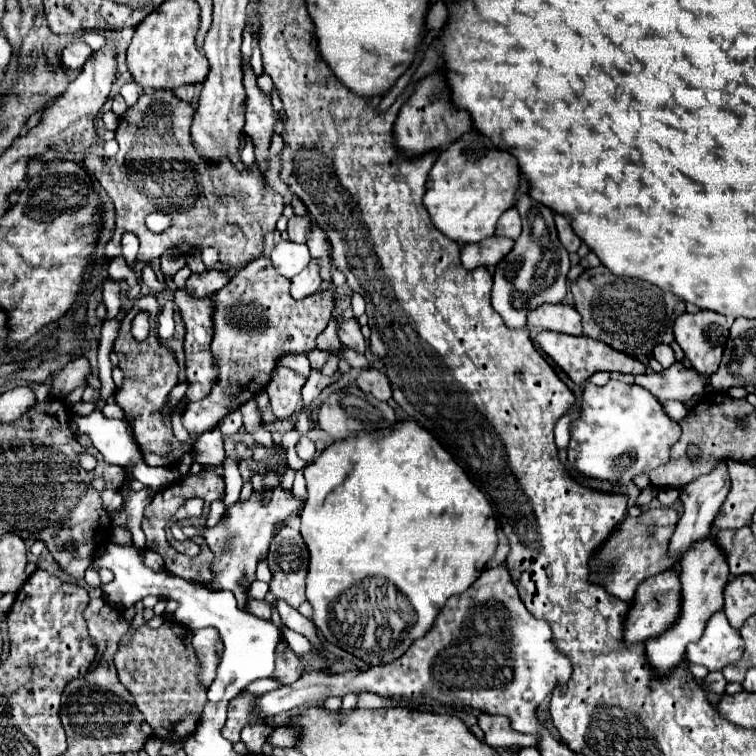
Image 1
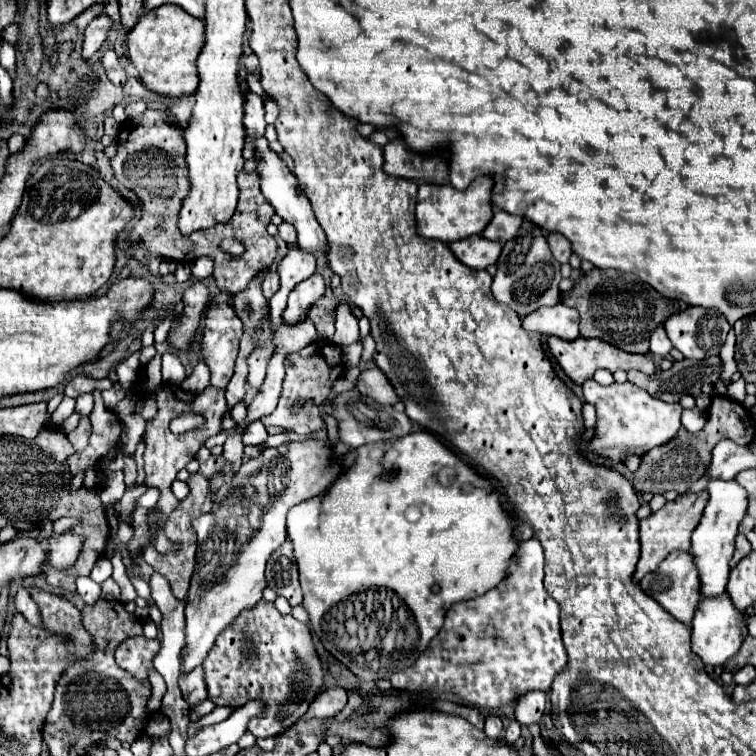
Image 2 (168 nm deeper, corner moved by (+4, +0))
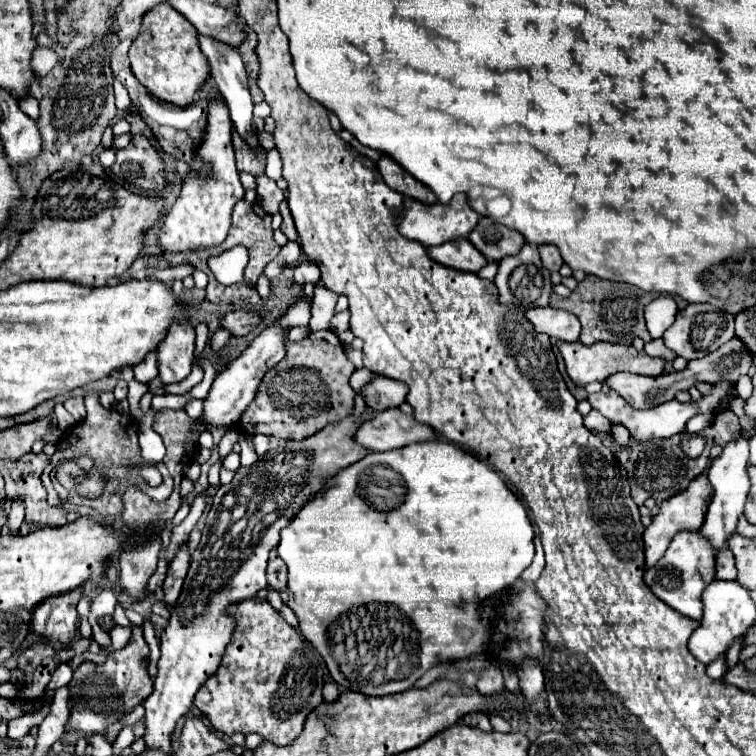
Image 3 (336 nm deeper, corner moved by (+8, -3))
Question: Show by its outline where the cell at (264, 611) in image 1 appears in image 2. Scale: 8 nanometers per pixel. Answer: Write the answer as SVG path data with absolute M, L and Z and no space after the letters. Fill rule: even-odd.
M261 599L251 611L243 611L219 635L219 639L215 641L215 647L211 649L211 655L207 655L207 659L203 661L203 671L205 671L205 683L207 683L207 698L215 705L231 706L237 709L253 699L260 699L265 703L265 709L261 711L261 715L257 715L249 723L249 731L255 737L277 737L277 735L285 733L289 727L293 727L307 713L309 705L317 697L319 689L323 687L323 675L325 675L325 671L321 667L321 659L315 651L309 627L305 623L299 623L291 615L281 615L275 609L275 605L265 599ZM245 637L255 643L253 645L255 655L251 661L245 659L245 653L243 653Z

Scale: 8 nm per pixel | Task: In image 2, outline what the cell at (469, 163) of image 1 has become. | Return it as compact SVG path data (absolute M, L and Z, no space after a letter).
M479 177L473 181L465 191L455 191L449 185L419 185L417 195L417 235L425 239L437 239L443 243L459 241L469 235L479 235L483 227L491 221L493 207L491 207L491 177Z

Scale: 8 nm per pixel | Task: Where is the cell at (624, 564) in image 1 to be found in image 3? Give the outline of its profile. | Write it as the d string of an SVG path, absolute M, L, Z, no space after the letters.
M703 472L699 478L695 478L695 482L689 484L687 490L675 494L673 498L669 498L667 502L661 504L659 508L659 514L653 516L653 522L645 528L645 534L643 534L643 544L645 544L645 570L655 566L657 560L665 554L671 538L677 534L677 532L683 532L683 530L699 530L701 524L703 524L703 518L705 518L705 512L707 512L707 504L711 502L711 484L707 482L707 474Z

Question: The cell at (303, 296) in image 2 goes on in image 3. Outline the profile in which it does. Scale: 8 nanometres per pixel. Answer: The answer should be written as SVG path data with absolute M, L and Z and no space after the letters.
M303 284L303 296L287 306L287 310L277 318L273 324L269 324L253 342L247 346L237 360L233 360L221 374L217 374L209 396L205 398L205 412L201 420L205 424L223 424L225 428L231 428L243 414L243 410L251 404L255 398L257 386L261 378L285 356L285 340L291 328L295 326L309 326L311 320L311 298L313 298L315 284Z

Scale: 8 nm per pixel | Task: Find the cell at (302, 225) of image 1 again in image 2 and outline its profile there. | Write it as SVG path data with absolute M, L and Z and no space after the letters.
M281 223L281 225L279 225L279 237L281 237L285 243L291 243L291 245L297 243L297 231L295 231L295 227L289 225L289 223Z

